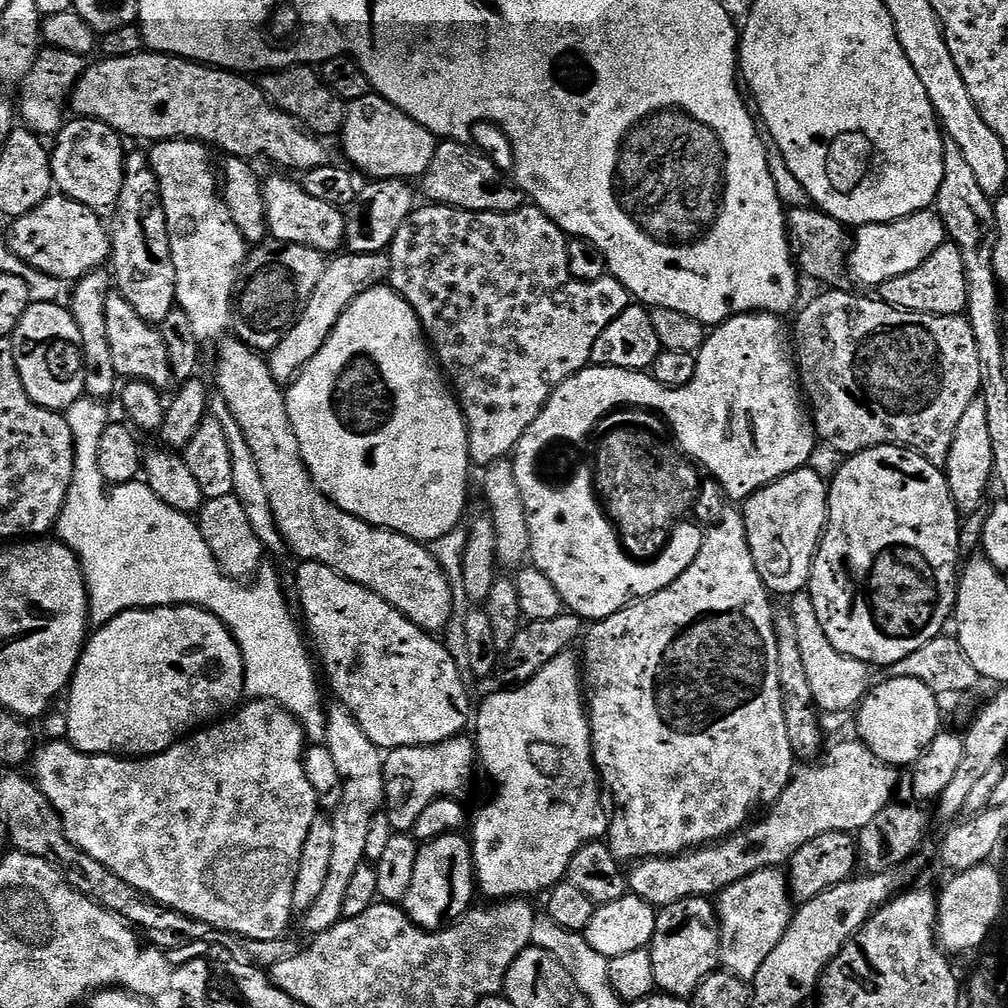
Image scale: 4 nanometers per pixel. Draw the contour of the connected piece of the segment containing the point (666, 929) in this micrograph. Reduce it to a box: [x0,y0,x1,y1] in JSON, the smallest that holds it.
[650,896,720,998]

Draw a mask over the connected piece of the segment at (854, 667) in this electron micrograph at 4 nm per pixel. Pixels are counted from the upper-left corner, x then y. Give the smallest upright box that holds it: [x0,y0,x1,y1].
[790,591,870,713]

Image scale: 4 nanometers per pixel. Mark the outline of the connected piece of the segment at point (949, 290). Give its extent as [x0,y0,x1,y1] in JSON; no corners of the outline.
[879,242,966,316]

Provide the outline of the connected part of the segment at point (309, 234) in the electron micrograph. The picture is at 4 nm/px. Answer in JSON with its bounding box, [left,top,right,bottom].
[262,176,345,254]

